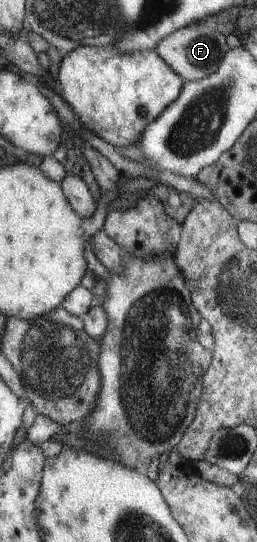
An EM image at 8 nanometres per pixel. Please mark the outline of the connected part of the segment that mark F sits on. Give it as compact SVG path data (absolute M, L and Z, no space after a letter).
M201 22L195 25L174 30L173 33L166 34L153 50L157 52L159 58L162 58L171 70L178 74L183 82L194 81L208 74L214 73L218 69L223 56L229 50L225 43L225 37L216 28L216 25L209 22Z

